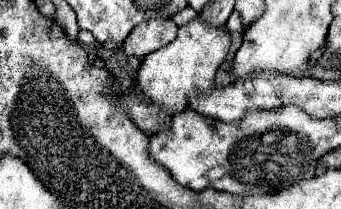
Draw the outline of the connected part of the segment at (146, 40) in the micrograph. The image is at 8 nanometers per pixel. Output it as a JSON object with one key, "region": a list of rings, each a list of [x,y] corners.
{"region":[[[149,20],[139,26],[135,26],[127,40],[123,42],[123,50],[127,56],[143,58],[169,42],[173,42],[177,36],[177,26],[173,20]]]}

